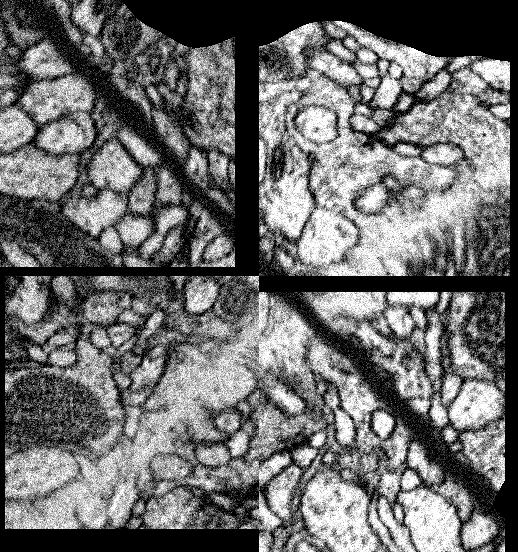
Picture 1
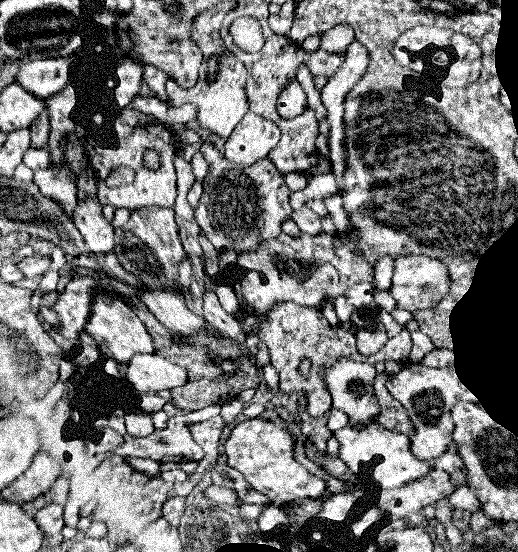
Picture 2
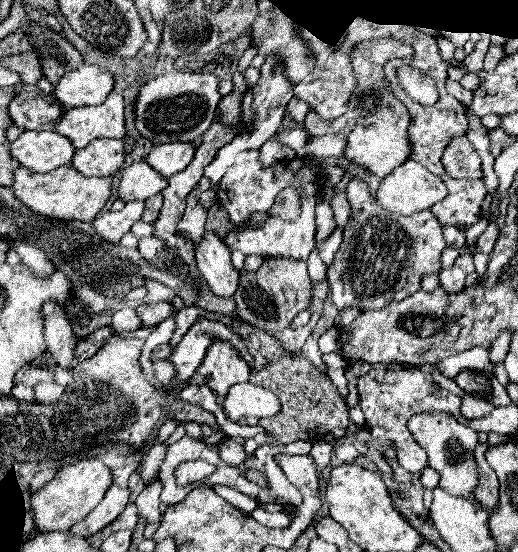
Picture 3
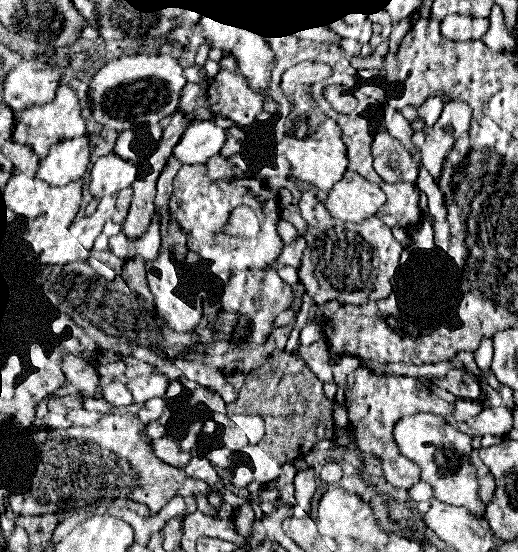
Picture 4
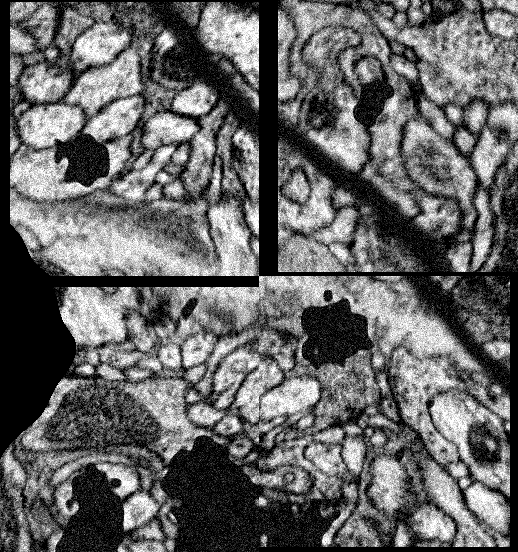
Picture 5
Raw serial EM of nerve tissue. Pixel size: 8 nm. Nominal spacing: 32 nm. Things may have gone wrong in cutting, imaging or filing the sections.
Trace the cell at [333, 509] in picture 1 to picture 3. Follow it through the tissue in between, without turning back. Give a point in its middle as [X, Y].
[358, 497]

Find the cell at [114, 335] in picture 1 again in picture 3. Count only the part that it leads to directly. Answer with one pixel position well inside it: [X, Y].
[152, 314]

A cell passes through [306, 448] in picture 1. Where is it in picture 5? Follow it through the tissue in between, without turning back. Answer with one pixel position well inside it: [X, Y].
[354, 449]

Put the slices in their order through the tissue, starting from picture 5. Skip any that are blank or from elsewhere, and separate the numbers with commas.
5, 4, 3, 2, 1

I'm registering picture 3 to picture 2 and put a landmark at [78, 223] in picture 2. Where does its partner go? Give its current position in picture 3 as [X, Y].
[201, 266]

